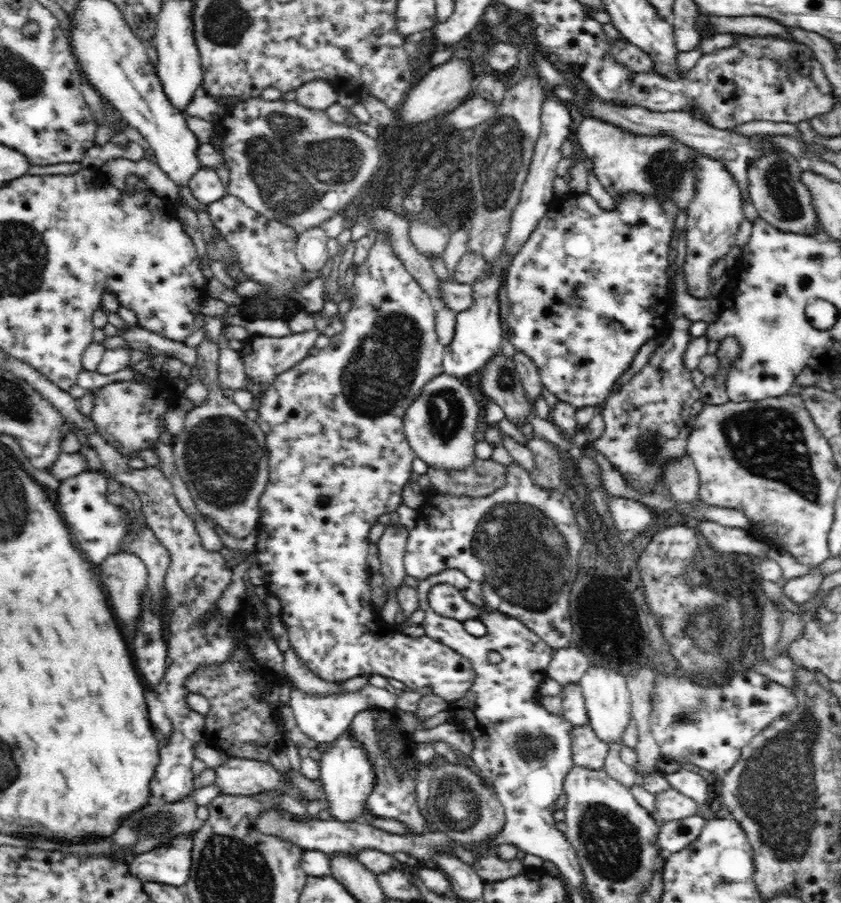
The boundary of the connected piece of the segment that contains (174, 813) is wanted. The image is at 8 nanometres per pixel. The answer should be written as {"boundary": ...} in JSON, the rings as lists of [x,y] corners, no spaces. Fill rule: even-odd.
{"boundary":[[[209,765],[206,770],[201,772],[201,775],[195,779],[195,790],[186,797],[176,802],[160,803],[153,801],[148,804],[144,809],[137,813],[133,813],[122,826],[116,830],[116,832],[108,838],[108,842],[97,842],[95,846],[92,846],[90,842],[80,844],[80,846],[59,846],[59,844],[52,844],[52,842],[46,842],[46,840],[40,840],[40,837],[36,837],[36,840],[32,840],[28,847],[33,849],[39,849],[44,851],[61,851],[64,853],[80,854],[82,856],[98,856],[109,853],[113,853],[116,859],[124,860],[130,863],[136,855],[150,852],[159,845],[170,842],[174,836],[178,834],[188,834],[188,832],[194,832],[197,828],[199,821],[196,817],[196,811],[199,807],[196,801],[194,801],[194,792],[198,792],[200,788],[216,784],[217,774],[213,765]],[[92,846],[92,848],[90,848]],[[114,846],[118,846],[119,849],[112,852]]]}

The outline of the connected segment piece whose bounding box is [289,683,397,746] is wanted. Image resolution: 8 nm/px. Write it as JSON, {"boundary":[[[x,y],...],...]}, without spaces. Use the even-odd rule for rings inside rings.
{"boundary":[[[368,683],[364,688],[361,688],[361,691],[330,695],[329,697],[308,695],[308,693],[298,691],[298,689],[291,689],[289,704],[300,731],[316,742],[317,746],[320,746],[324,743],[330,744],[336,740],[346,728],[349,728],[349,724],[353,721],[356,714],[368,709],[370,704],[375,704],[380,709],[389,710],[393,708],[396,704],[396,696],[397,692],[392,693],[384,687],[376,687]]]}

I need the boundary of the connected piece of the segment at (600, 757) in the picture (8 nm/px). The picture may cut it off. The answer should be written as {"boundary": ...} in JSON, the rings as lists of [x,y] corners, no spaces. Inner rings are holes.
{"boundary":[[[590,725],[575,726],[571,730],[571,747],[576,765],[584,769],[603,769],[608,749]]]}

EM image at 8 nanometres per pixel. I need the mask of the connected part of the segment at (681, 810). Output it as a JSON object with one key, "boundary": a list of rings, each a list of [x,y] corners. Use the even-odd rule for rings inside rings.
{"boundary":[[[672,788],[655,796],[655,816],[663,823],[699,815],[698,809],[694,800]]]}

